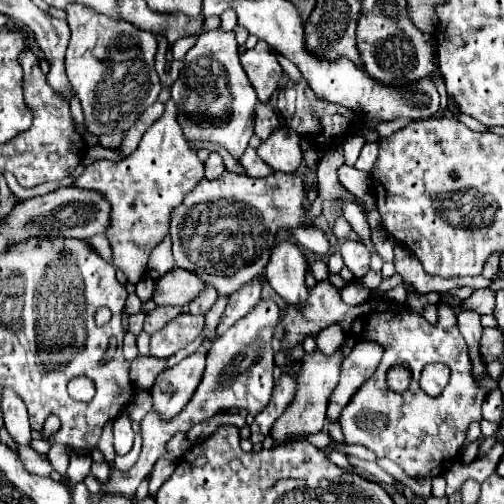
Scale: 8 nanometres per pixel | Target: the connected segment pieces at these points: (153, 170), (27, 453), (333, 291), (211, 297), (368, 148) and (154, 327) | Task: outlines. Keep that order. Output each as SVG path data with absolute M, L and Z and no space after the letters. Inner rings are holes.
M172 99L166 101L164 115L144 133L138 149L130 157L118 163L92 163L92 167L86 167L78 177L78 187L96 189L112 203L112 225L106 237L112 245L114 267L122 269L130 283L138 283L146 275L150 251L166 237L172 209L182 203L186 191L192 191L202 177L204 165L180 131L178 109Z
M16 447L20 451L20 459L24 459L24 467L32 471L32 475L50 475L52 473L52 463L48 461L46 455L36 453L32 447Z
M318 281L312 289L308 289L308 301L302 307L286 303L286 307L280 309L278 323L284 327L284 335L280 339L280 349L282 351L288 351L292 347L302 347L306 337L316 339L318 333L322 329L330 327L330 325L340 325L342 331L372 331L372 339L376 339L378 343L384 345L384 357L382 357L382 361L380 361L380 365L378 365L378 369L374 373L374 381L376 381L374 391L378 395L376 393L372 397L360 397L358 395L358 399L372 399L372 401L358 401L358 407L364 407L364 409L344 409L344 415L340 415L340 427L342 427L342 433L346 437L346 443L364 445L370 451L374 451L376 457L388 457L388 459L396 461L404 469L404 473L408 477L438 477L438 475L444 475L452 467L452 463L458 459L460 447L464 445L468 425L472 421L482 419L482 409L480 407L482 407L482 401L486 399L488 391L484 387L480 387L476 377L472 375L472 359L470 359L470 353L468 353L468 345L466 345L464 337L458 331L456 311L452 309L452 305L448 305L448 301L440 303L440 321L438 321L438 325L430 325L424 317L410 311L408 305L398 305L398 303L386 301L382 295L372 295L366 303L350 307L350 305L346 305L342 301L340 289L336 289L330 281ZM428 363L444 363L452 371L444 393L438 395L438 397L426 395L418 385L420 371ZM394 365L404 365L404 367L410 369L410 375L412 375L410 387L406 391L402 391L402 393L396 393L392 389L390 389L390 393L382 393L382 391L388 391L386 373Z
M206 285L202 291L200 291L200 295L192 301L192 303L188 303L188 313L192 313L192 315L204 315L212 305L214 305L214 301L218 299L218 291L212 287L212 285Z
M366 143L354 167L360 169L360 171L364 171L364 173L370 173L372 167L374 167L376 157L378 157L378 147L376 147L376 143Z
M156 307L152 313L146 315L146 321L144 321L144 331L146 333L156 333L160 331L168 321L172 321L176 315L184 313L182 307Z

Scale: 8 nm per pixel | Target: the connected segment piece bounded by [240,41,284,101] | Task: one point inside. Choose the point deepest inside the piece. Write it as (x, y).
(263, 70)

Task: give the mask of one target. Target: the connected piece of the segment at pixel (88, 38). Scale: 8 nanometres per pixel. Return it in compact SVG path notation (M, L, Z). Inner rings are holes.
M70 3L66 13L70 25L70 43L64 57L66 77L82 101L86 131L94 135L128 131L160 93L160 79L154 69L154 55L158 51L156 35L80 3Z

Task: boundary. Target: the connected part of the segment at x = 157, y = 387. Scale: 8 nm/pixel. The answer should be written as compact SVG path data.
M218 335L206 339L196 353L192 353L190 357L182 359L176 367L166 369L156 377L156 383L152 387L154 409L158 409L164 419L172 419L172 415L178 415L182 407L188 403L188 399L192 399L202 379L206 355L216 337Z

